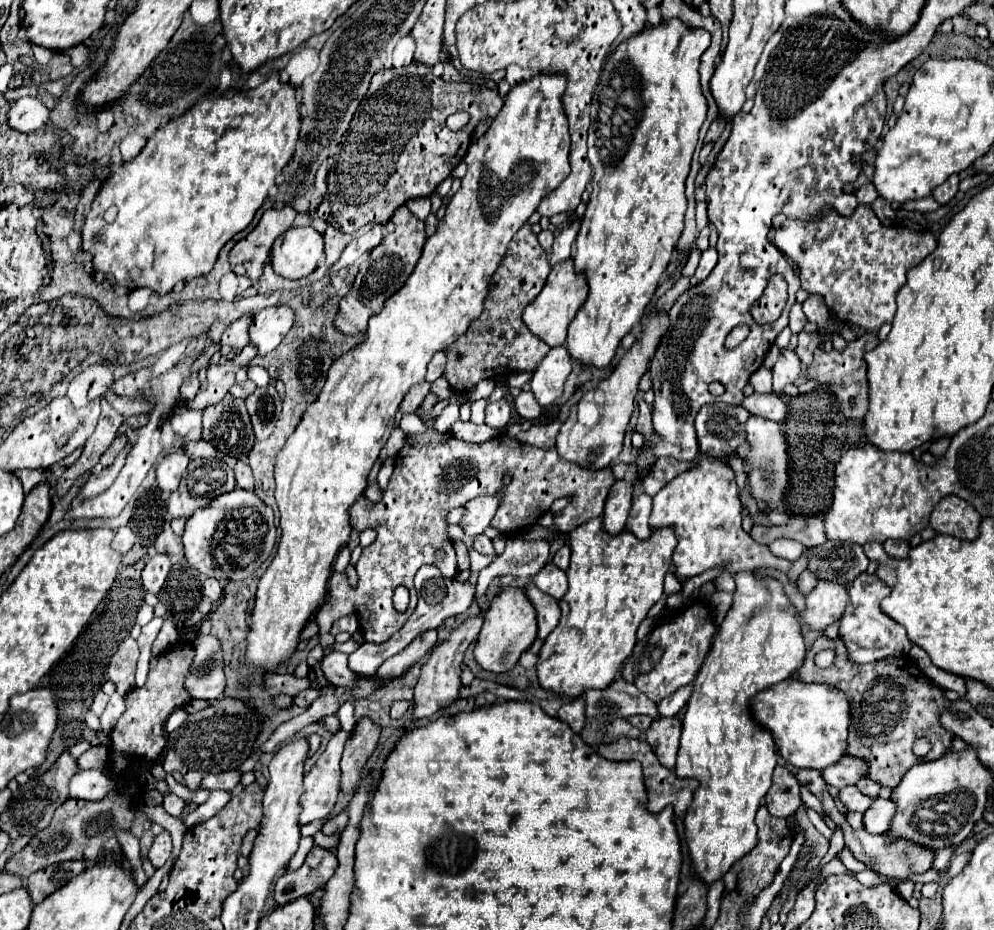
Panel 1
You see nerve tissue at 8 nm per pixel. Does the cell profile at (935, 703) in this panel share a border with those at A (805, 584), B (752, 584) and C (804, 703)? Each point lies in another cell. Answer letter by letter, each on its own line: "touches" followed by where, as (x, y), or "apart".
A: apart
B: touches (803, 661)
C: touches (847, 700)

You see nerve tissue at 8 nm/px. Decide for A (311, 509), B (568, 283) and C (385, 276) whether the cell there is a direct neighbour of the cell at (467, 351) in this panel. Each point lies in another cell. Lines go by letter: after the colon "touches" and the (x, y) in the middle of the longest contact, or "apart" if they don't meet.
A: touches (487, 289)
B: touches (527, 305)
C: apart

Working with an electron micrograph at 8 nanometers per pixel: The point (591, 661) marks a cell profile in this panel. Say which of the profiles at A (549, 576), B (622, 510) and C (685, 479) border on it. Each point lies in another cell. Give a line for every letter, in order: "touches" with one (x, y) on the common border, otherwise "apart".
A: touches (567, 586)
B: touches (608, 532)
C: touches (675, 545)

